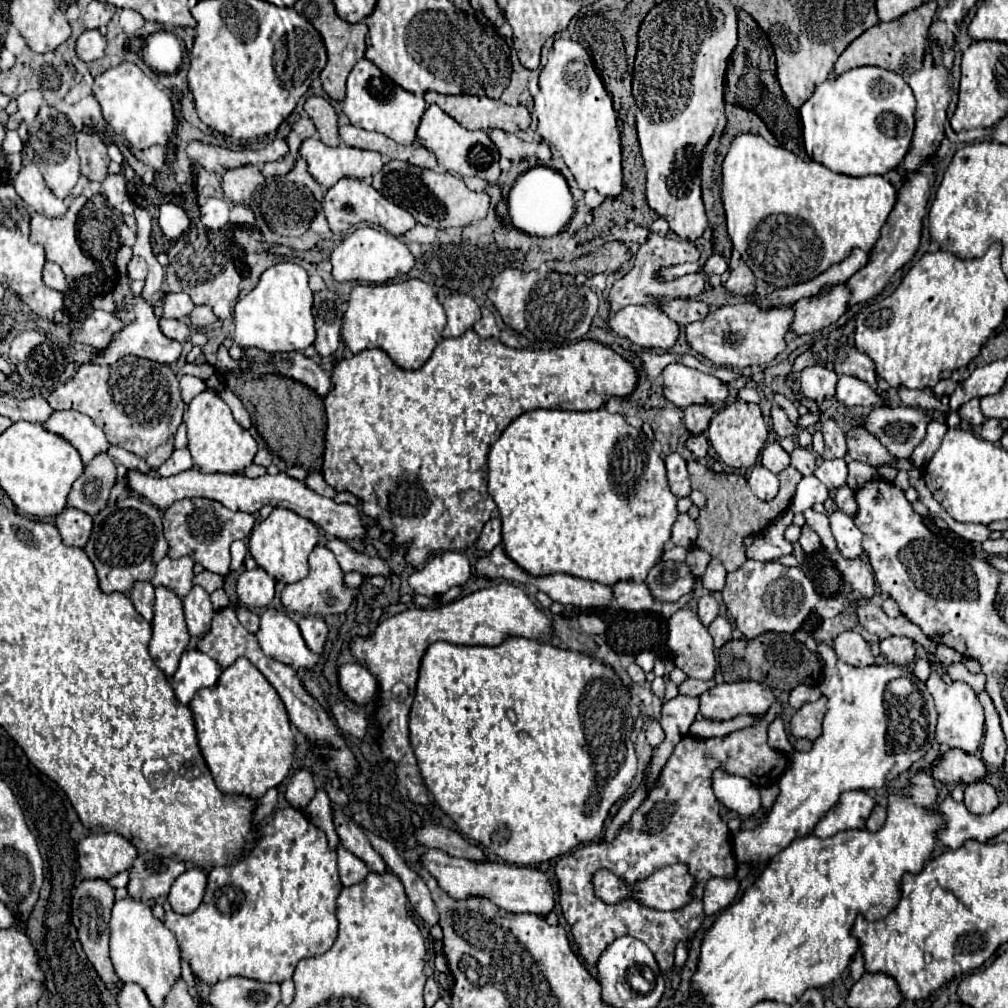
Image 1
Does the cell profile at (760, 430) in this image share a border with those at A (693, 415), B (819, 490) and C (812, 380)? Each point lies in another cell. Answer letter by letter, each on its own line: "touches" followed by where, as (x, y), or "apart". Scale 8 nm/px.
A: touches (709, 421)
B: apart
C: apart

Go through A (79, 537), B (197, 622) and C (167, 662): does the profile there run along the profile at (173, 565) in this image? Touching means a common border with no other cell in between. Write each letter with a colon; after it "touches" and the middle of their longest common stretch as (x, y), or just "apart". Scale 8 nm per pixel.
A: apart
B: touches (188, 592)
C: touches (170, 589)

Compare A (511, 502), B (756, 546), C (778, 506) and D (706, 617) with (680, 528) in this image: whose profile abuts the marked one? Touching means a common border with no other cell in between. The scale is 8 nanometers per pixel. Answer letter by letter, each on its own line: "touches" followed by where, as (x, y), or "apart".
A: touches (671, 527)
B: apart
C: touches (697, 532)
D: apart

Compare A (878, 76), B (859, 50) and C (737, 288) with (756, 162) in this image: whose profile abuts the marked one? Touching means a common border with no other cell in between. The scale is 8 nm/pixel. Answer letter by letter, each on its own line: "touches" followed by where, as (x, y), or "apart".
A: touches (844, 174)
B: apart
C: touches (747, 266)

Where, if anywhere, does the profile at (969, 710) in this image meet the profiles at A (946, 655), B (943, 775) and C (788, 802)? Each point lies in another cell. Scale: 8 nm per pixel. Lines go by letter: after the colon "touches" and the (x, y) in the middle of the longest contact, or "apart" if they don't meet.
A: touches (937, 660)
B: touches (961, 750)
C: touches (936, 714)

